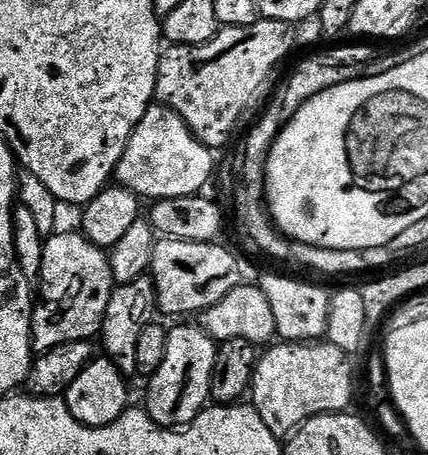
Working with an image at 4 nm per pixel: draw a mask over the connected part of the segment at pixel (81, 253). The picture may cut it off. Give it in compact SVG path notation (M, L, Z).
M54 233L46 241L39 279L39 301L33 308L33 349L54 350L68 342L93 340L101 333L115 289L110 255L84 233Z

